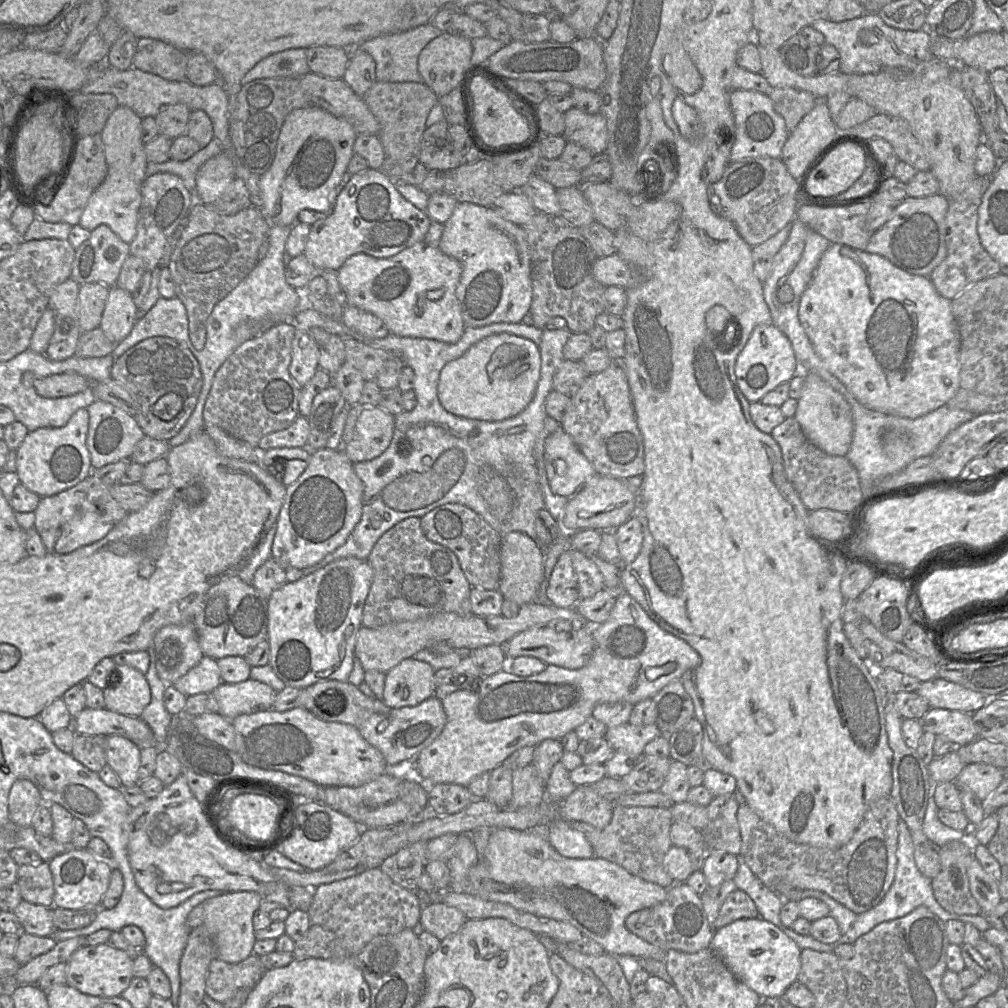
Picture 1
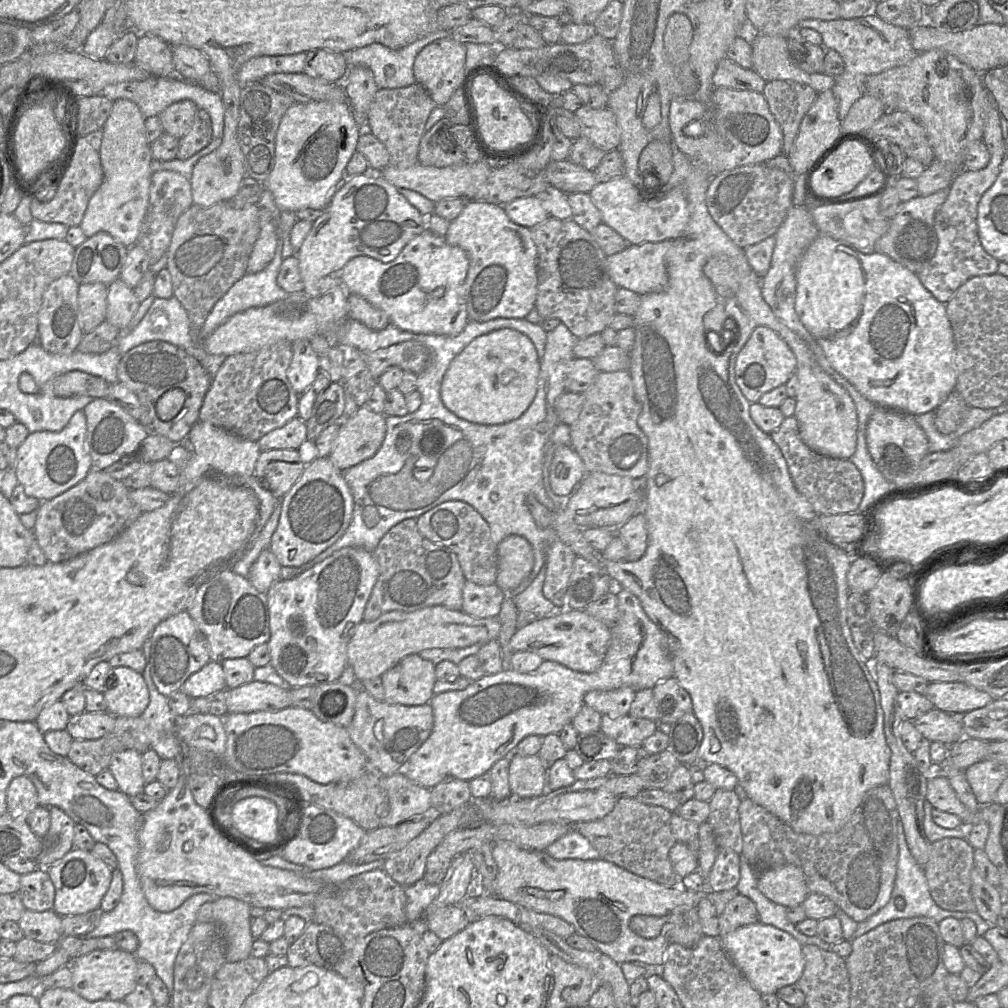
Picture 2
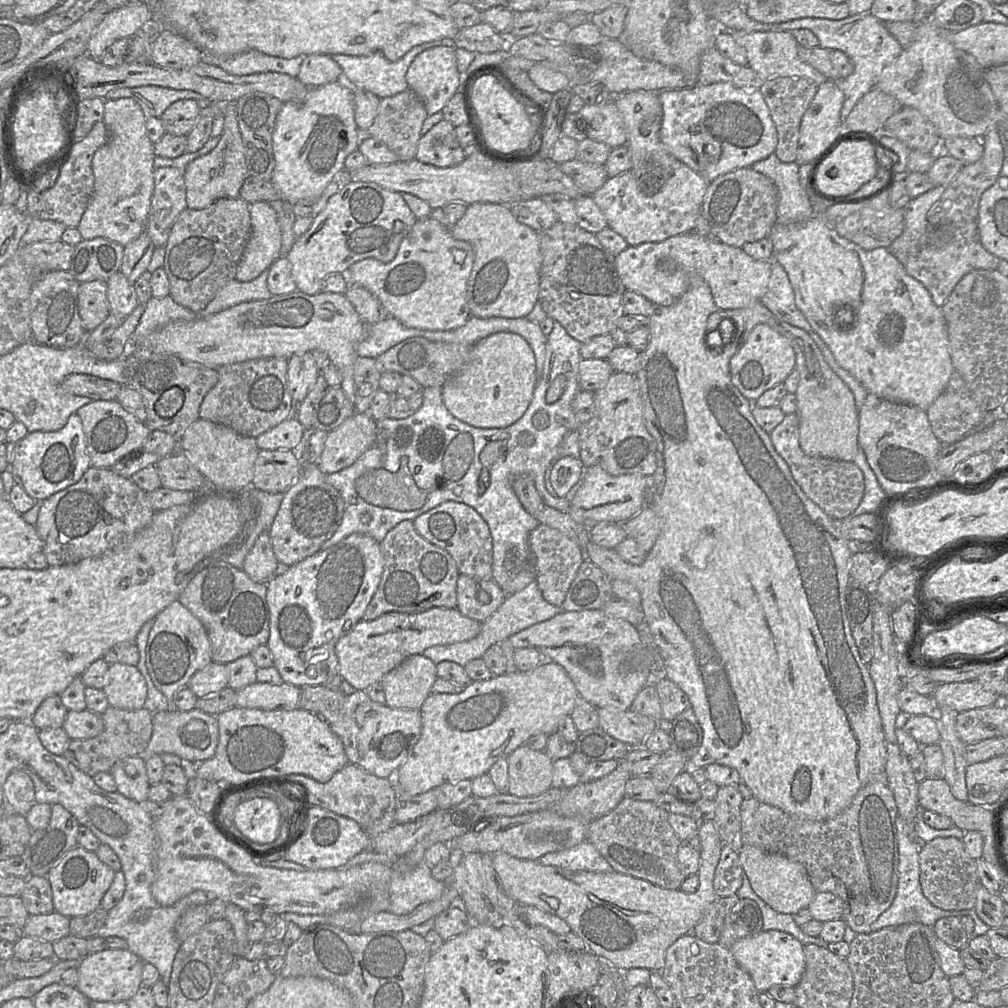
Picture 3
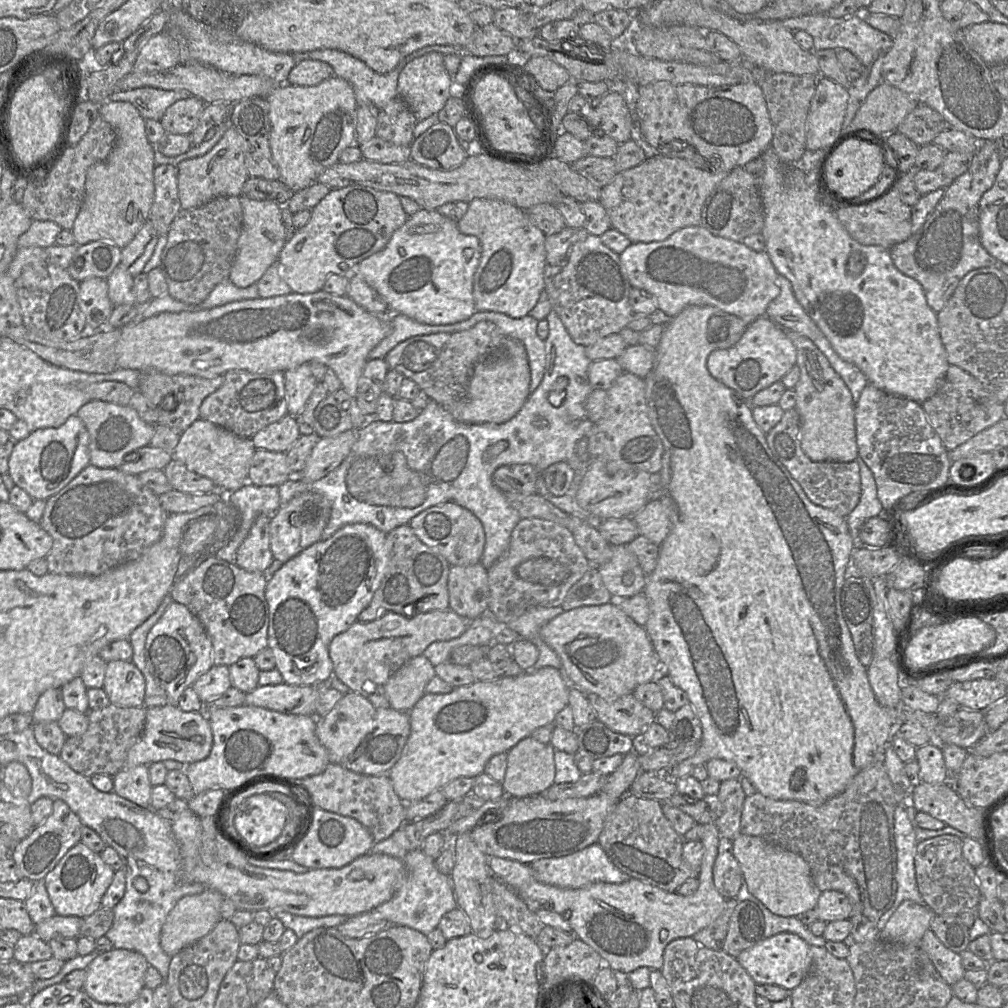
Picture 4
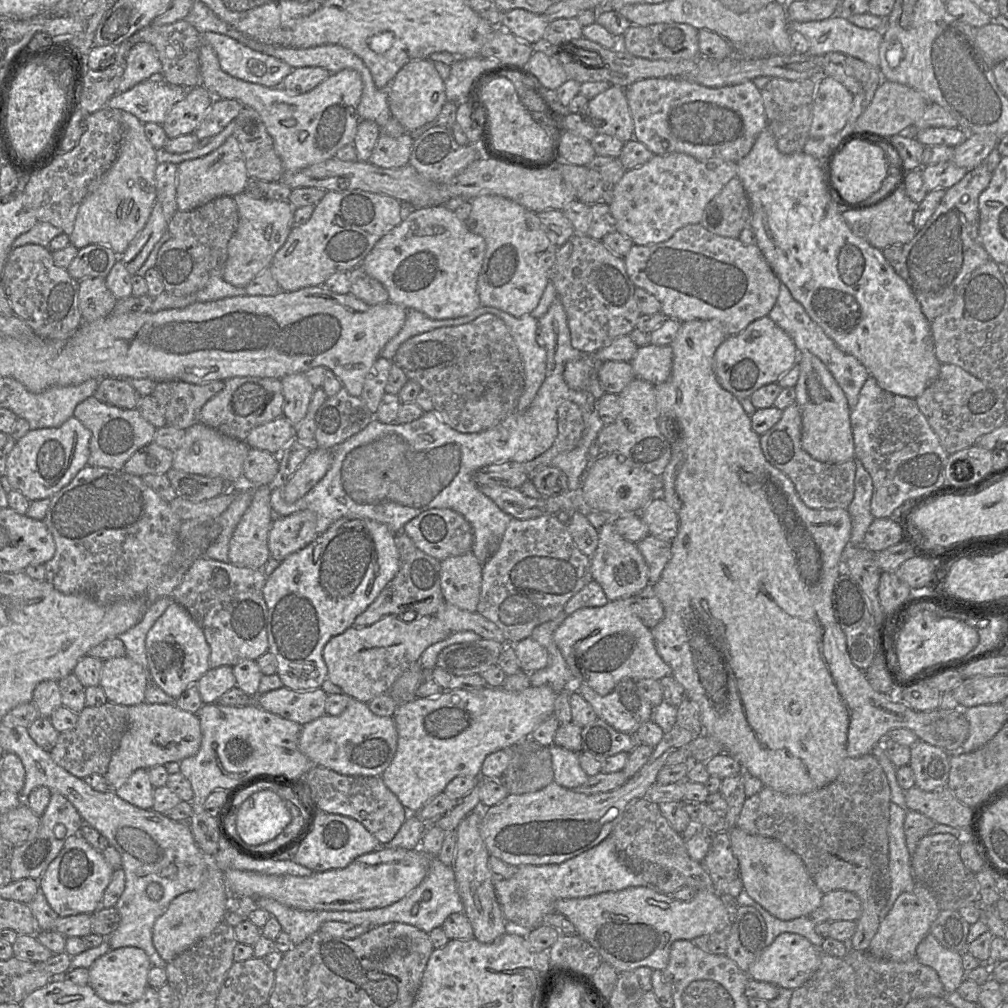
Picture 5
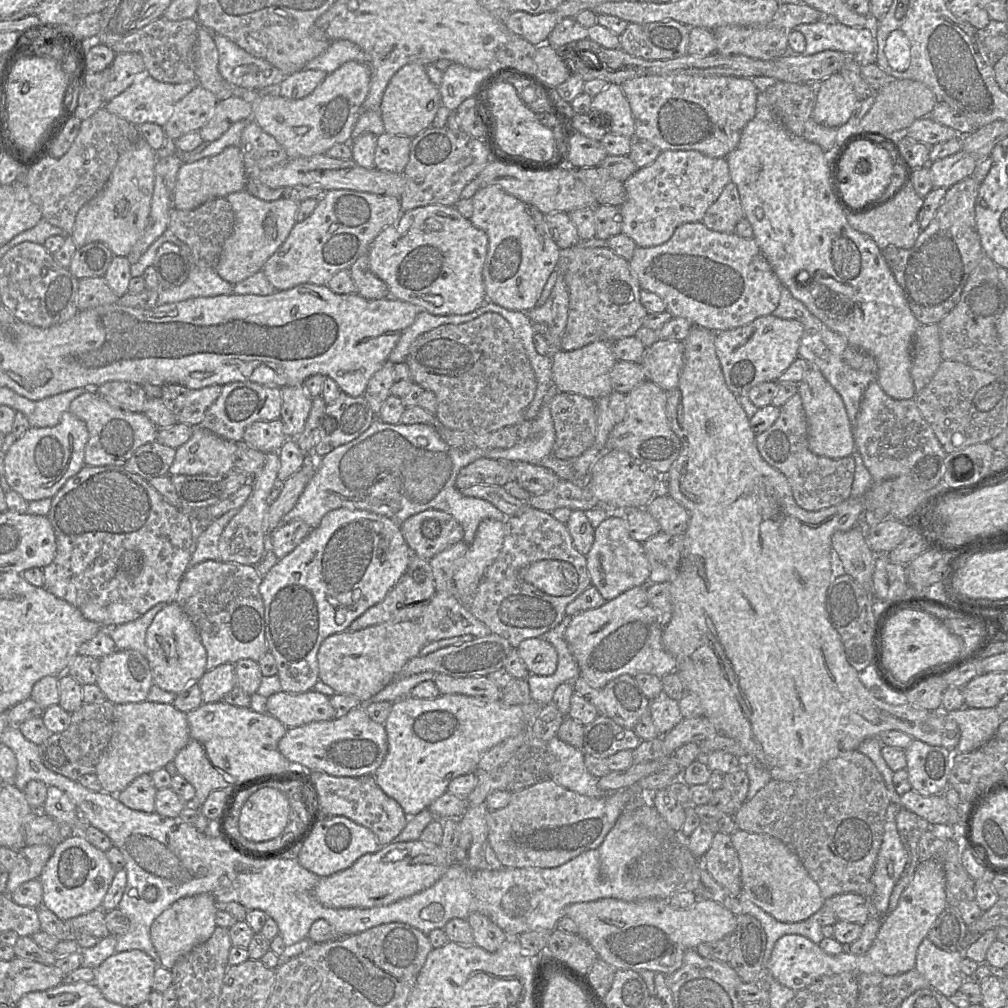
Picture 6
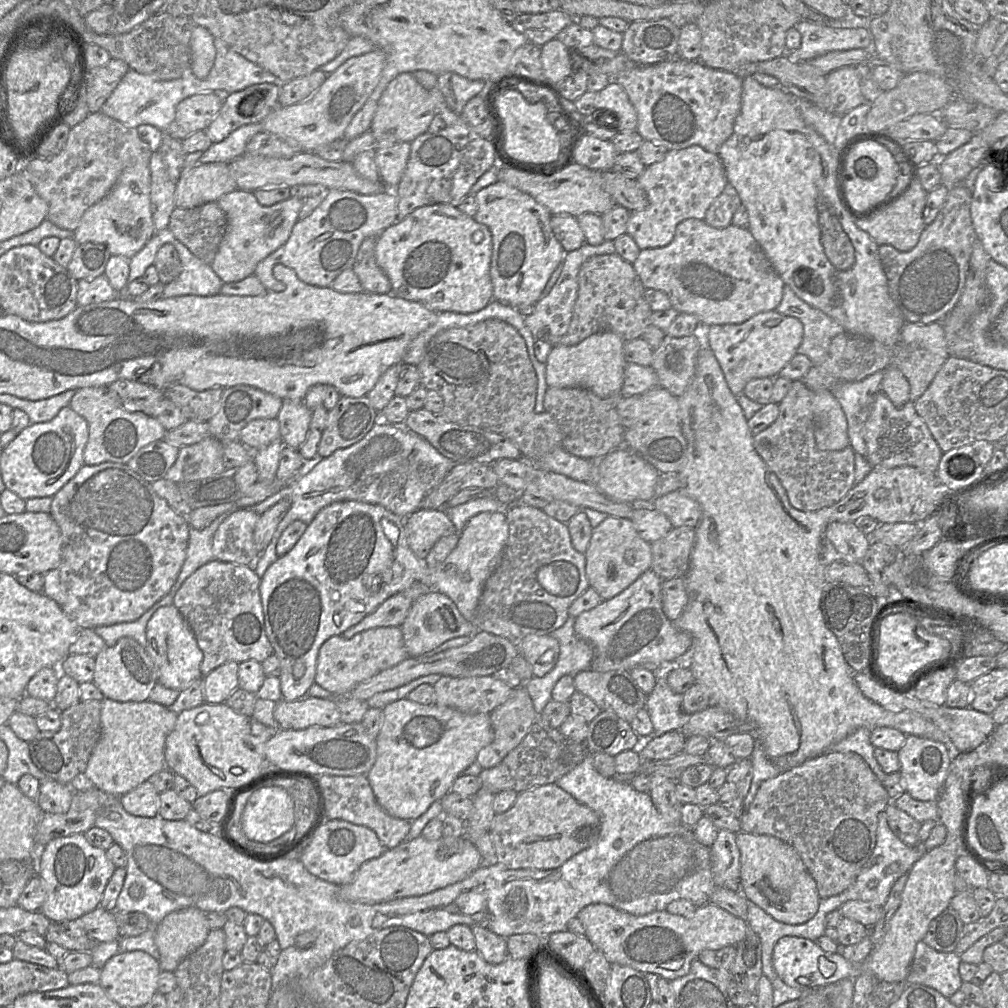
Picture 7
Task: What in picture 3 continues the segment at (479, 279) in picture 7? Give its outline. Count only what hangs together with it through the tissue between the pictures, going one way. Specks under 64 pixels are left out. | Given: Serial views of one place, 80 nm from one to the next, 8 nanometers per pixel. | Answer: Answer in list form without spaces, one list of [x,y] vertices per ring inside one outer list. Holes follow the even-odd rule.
[[[431,216],[418,219],[402,240],[395,258],[383,263],[375,258],[365,258],[352,264],[346,277],[350,284],[358,284],[374,294],[388,312],[408,328],[432,331],[456,329],[470,318],[467,302],[467,284],[474,263],[471,245],[453,237],[451,229]]]

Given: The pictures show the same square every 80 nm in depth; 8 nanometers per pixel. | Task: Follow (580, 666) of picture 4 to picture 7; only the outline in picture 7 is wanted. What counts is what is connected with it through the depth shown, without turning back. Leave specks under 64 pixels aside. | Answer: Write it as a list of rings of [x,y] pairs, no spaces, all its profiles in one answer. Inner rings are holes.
[[[651,568],[614,598],[602,601],[575,619],[577,636],[591,644],[594,656],[591,670],[630,671],[644,664],[676,667],[689,655],[693,643],[691,633],[680,630],[663,611],[662,580]]]

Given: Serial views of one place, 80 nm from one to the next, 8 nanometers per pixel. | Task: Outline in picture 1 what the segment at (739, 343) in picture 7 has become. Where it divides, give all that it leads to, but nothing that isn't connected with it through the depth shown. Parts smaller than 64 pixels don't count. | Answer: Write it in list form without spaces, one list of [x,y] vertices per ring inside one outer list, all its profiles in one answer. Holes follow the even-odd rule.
[[[774,324],[757,325],[745,347],[739,353],[734,367],[737,384],[748,402],[759,402],[770,391],[782,383],[788,383],[798,373],[802,373],[791,342]]]

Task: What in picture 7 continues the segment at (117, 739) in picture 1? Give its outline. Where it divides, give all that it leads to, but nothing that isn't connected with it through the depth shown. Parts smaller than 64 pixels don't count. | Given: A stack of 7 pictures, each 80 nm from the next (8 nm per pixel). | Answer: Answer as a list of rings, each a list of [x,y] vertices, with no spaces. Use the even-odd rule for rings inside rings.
[[[150,780],[119,797],[122,807],[131,815],[155,817],[159,813],[159,792]]]

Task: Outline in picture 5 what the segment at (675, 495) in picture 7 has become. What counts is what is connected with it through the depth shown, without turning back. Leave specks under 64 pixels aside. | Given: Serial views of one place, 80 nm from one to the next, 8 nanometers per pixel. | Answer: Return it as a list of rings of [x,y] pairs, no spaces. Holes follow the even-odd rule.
[[[651,498],[639,514],[650,535],[665,541],[672,541],[677,535],[678,515],[663,498]]]

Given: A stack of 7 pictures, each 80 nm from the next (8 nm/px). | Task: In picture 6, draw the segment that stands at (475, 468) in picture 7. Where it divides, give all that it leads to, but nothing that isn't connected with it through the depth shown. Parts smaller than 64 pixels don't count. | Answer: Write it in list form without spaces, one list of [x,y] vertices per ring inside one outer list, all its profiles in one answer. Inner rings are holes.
[[[482,458],[460,470],[456,478],[458,490],[472,486],[504,486],[515,481],[511,462]]]

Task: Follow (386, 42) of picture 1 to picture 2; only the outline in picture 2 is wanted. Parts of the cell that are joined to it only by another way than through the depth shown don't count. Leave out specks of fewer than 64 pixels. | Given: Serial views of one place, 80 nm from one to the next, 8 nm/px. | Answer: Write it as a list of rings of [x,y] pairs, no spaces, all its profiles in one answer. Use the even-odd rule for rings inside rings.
[[[438,30],[397,50],[372,43],[342,53],[348,67],[364,66],[372,70],[378,89],[401,88],[416,83],[413,64],[417,54],[428,44],[448,37],[450,31]]]

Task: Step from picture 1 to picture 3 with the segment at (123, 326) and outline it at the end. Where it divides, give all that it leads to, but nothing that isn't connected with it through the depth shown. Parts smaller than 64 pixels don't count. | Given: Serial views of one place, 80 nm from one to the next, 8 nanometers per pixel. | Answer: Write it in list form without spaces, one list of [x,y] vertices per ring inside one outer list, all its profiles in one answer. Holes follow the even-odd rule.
[[[118,271],[106,284],[110,313],[130,315],[139,304],[133,283]]]

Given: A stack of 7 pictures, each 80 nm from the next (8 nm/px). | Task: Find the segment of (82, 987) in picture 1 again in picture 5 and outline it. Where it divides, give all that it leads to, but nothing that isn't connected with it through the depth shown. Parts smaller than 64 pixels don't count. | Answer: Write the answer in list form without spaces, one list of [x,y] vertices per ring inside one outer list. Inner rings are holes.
[[[137,947],[111,949],[89,967],[88,985],[103,1000],[126,1006],[141,999],[148,988],[148,974],[152,967],[144,950]]]

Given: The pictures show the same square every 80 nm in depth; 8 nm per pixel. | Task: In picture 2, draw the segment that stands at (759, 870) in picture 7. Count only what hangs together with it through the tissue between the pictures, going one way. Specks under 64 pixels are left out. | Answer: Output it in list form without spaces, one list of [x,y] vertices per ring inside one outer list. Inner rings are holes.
[[[782,865],[757,875],[758,889],[772,902],[785,907],[801,905],[811,893],[801,868]]]

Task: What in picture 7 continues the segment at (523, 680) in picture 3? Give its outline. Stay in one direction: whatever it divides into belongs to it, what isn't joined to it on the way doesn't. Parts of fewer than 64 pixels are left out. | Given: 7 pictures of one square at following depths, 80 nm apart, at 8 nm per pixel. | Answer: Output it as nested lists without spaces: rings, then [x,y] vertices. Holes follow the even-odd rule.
[[[407,697],[386,705],[383,723],[376,737],[376,761],[367,773],[378,804],[392,817],[414,821],[437,800],[441,800],[454,781],[476,761],[477,754],[494,739],[489,714],[466,714],[435,704],[422,705]]]

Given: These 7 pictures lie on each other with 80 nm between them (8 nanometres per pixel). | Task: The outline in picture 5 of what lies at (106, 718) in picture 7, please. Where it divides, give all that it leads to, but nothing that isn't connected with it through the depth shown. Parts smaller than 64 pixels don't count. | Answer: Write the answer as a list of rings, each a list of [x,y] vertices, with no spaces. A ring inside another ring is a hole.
[[[146,702],[128,707],[129,727],[113,754],[104,777],[111,790],[123,784],[137,769],[150,769],[168,762],[180,762],[195,755],[201,746],[202,734],[197,714],[173,704]]]

